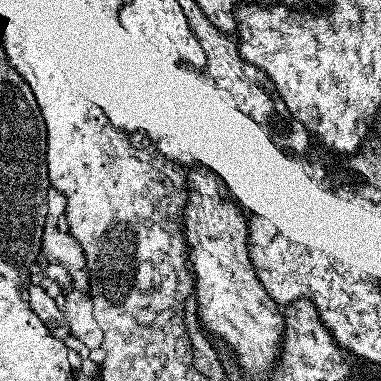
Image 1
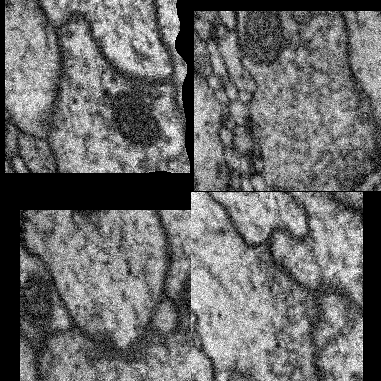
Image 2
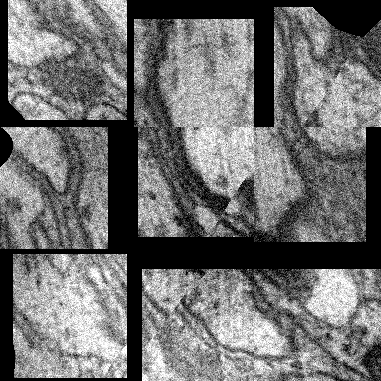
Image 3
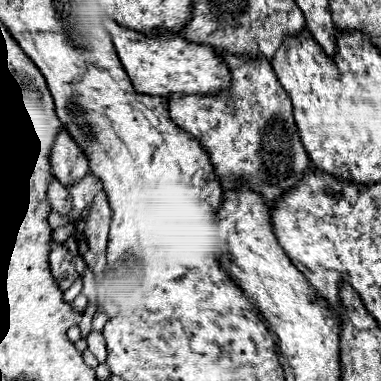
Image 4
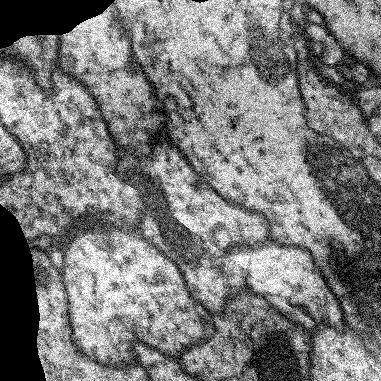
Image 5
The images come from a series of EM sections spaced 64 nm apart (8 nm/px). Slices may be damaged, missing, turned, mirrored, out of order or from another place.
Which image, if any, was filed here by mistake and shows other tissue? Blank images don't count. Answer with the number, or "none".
3

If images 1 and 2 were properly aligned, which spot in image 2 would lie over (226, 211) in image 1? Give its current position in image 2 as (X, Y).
(352, 311)

